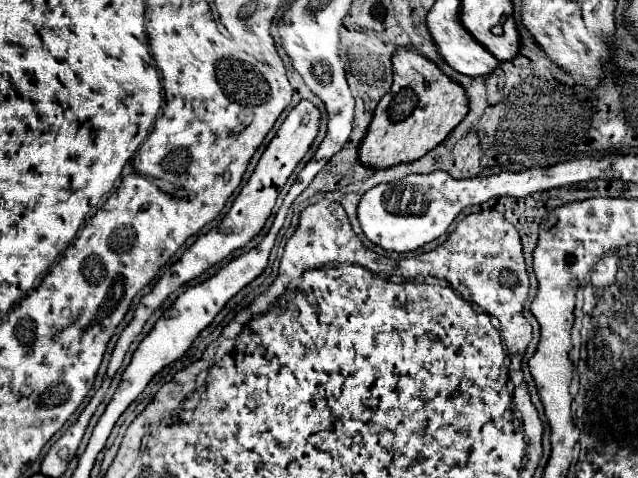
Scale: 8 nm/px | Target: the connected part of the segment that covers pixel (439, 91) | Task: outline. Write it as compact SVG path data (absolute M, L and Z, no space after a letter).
M400 47L392 57L392 71L392 89L384 95L384 99L378 101L368 131L358 147L360 163L372 169L412 163L424 157L430 149L442 143L468 113L464 89L418 51Z

